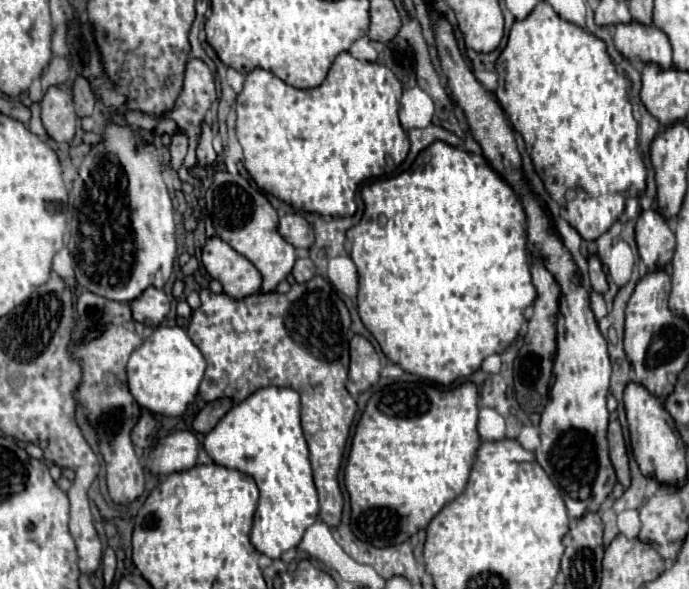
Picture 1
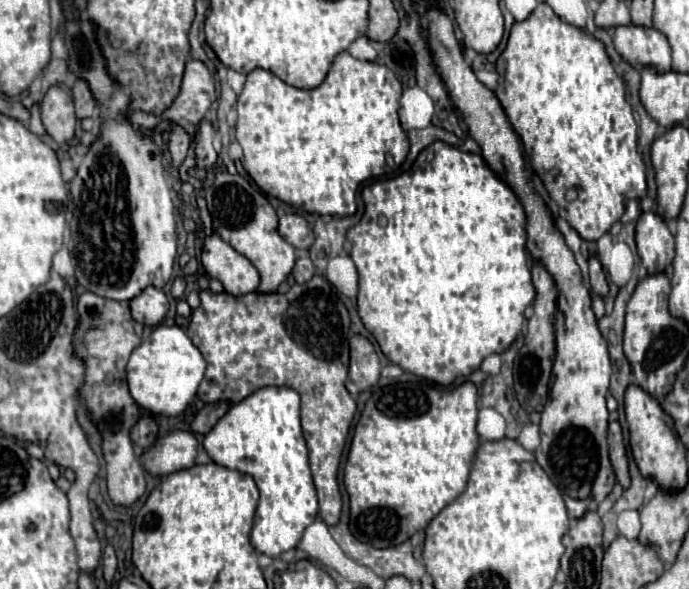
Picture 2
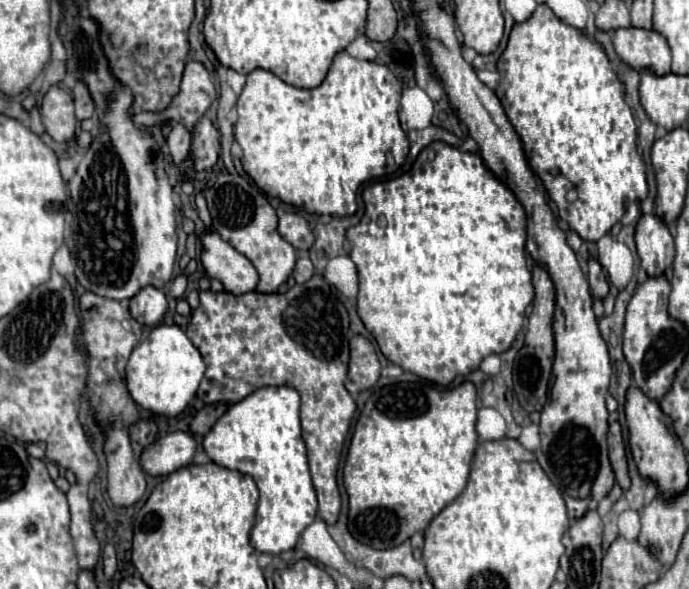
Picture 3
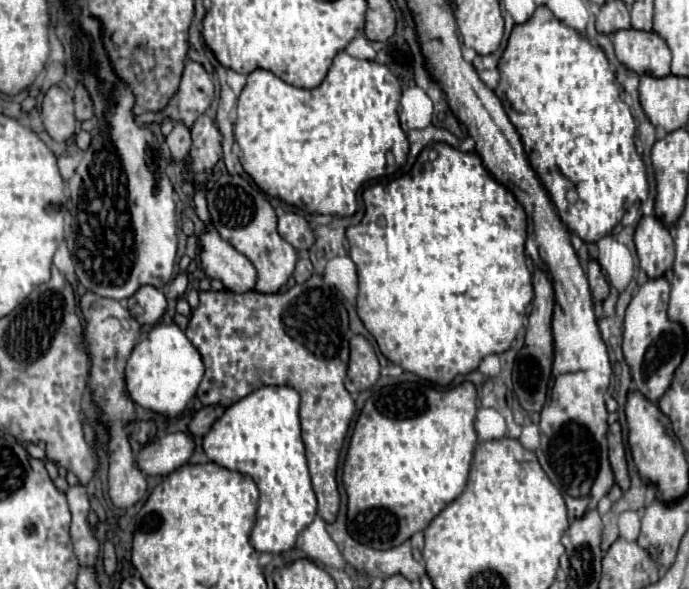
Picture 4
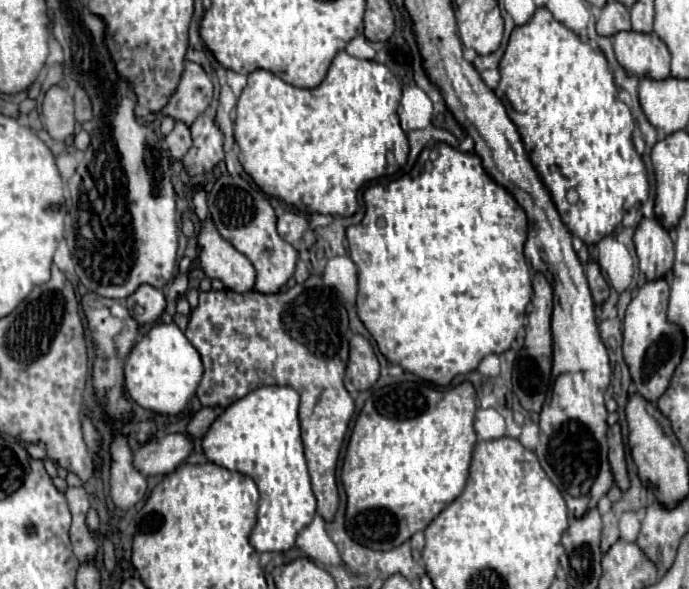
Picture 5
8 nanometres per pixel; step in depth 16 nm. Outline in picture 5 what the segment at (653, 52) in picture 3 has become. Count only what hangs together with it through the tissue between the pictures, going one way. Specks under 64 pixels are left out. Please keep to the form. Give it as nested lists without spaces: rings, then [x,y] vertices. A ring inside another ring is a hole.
[[[618,32],[612,44],[616,60],[630,76],[652,76],[652,80],[670,76],[670,52],[656,34]]]

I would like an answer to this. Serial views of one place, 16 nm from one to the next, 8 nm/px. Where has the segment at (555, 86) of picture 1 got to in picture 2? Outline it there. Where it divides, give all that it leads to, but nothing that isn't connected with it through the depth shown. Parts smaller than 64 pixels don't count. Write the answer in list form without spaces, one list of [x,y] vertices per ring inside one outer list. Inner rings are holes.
[[[538,4],[536,10],[524,20],[524,22],[516,22],[512,26],[512,32],[510,32],[510,38],[508,38],[508,44],[506,44],[506,50],[500,54],[498,62],[496,62],[496,72],[500,74],[500,82],[498,82],[498,88],[496,88],[496,96],[510,120],[510,124],[514,126],[514,130],[520,134],[522,142],[524,142],[524,150],[530,158],[530,164],[532,164],[532,170],[540,176],[548,196],[558,204],[558,216],[564,218],[570,228],[574,228],[582,240],[598,240],[600,236],[604,236],[616,222],[620,222],[624,210],[626,210],[626,204],[630,200],[642,200],[646,196],[646,168],[644,168],[644,162],[642,162],[642,156],[638,154],[638,148],[636,148],[636,132],[638,132],[638,126],[636,126],[636,120],[632,116],[632,108],[630,104],[626,102],[626,84],[624,80],[614,72],[612,64],[610,64],[610,58],[602,46],[602,42],[598,42],[596,38],[592,38],[590,34],[586,34],[584,30],[576,28],[576,26],[570,26],[566,22],[562,22],[548,4]],[[574,188],[578,192],[578,198],[574,202],[568,202],[566,200],[566,192]]]

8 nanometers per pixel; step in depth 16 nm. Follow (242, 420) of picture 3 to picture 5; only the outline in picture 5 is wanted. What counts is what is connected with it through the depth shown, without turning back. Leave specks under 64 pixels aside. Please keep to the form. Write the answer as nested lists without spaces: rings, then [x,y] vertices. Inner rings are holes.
[[[262,386],[230,404],[202,438],[206,458],[226,470],[250,476],[260,490],[258,522],[250,544],[258,552],[284,552],[294,546],[300,528],[312,522],[316,498],[304,460],[298,422],[298,392],[290,386]]]

